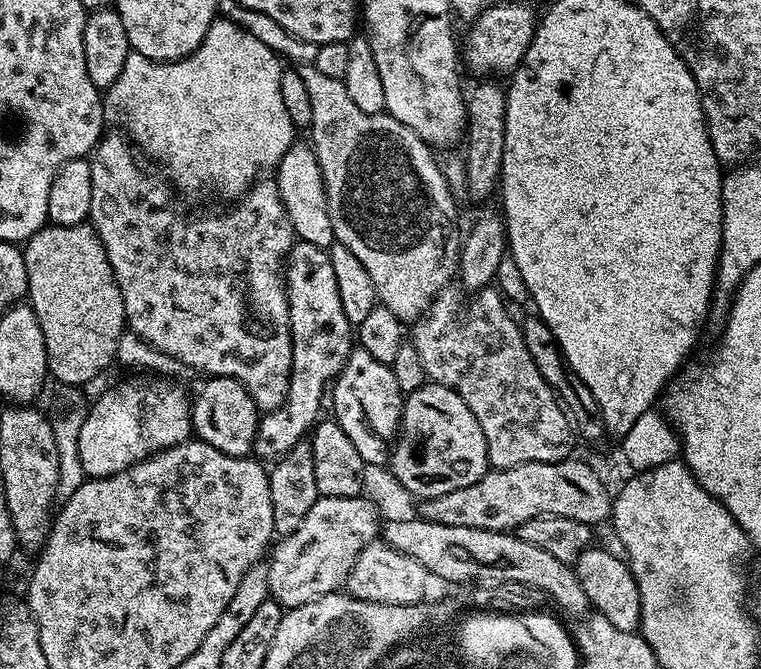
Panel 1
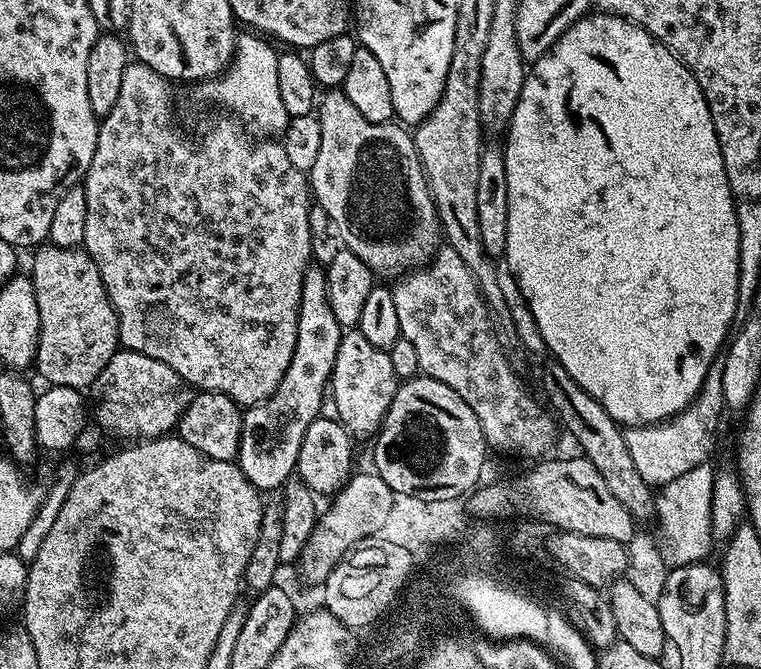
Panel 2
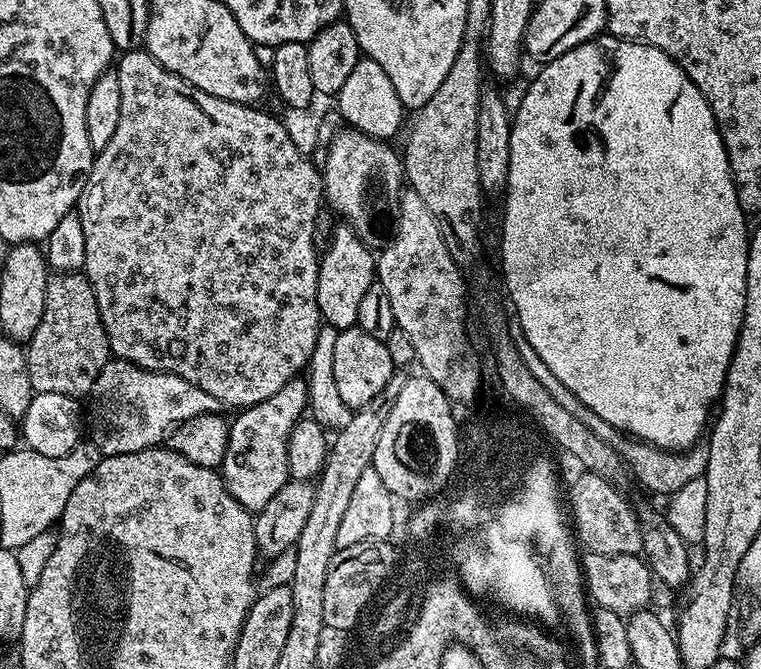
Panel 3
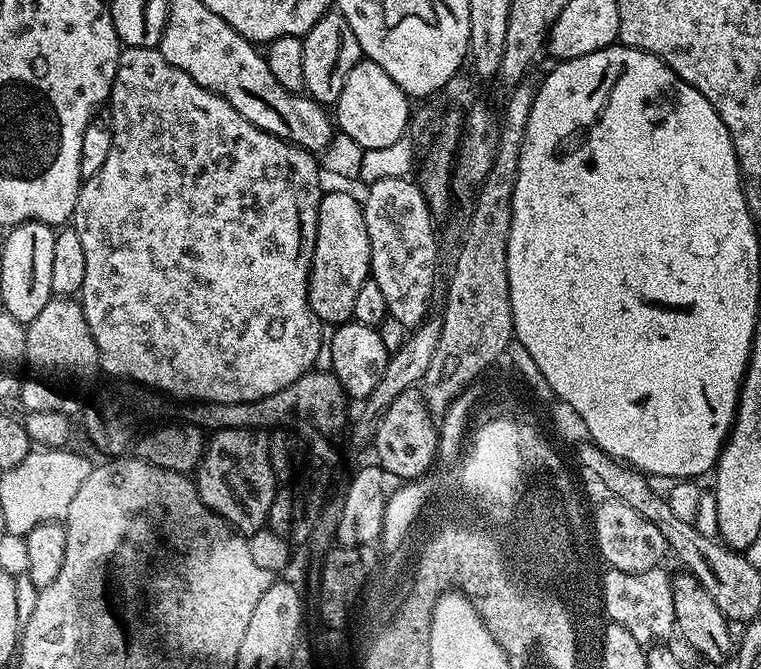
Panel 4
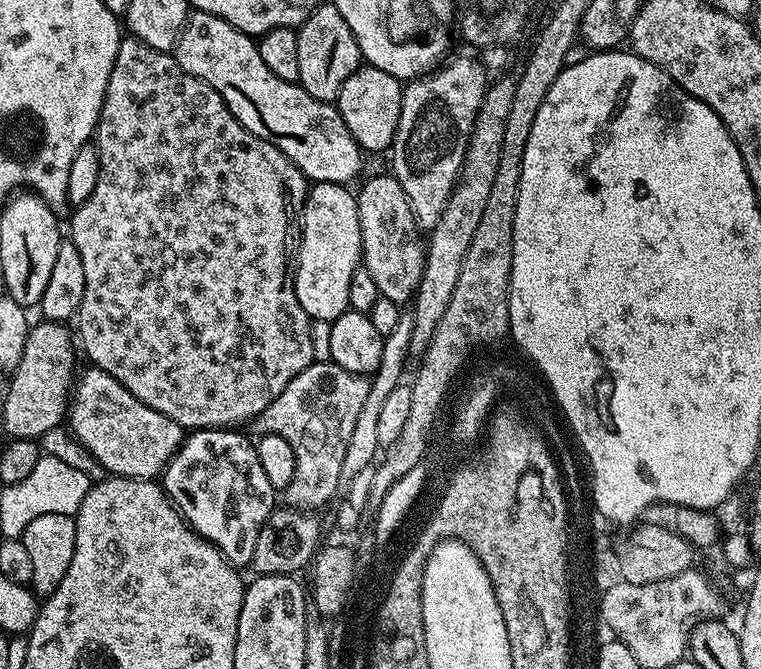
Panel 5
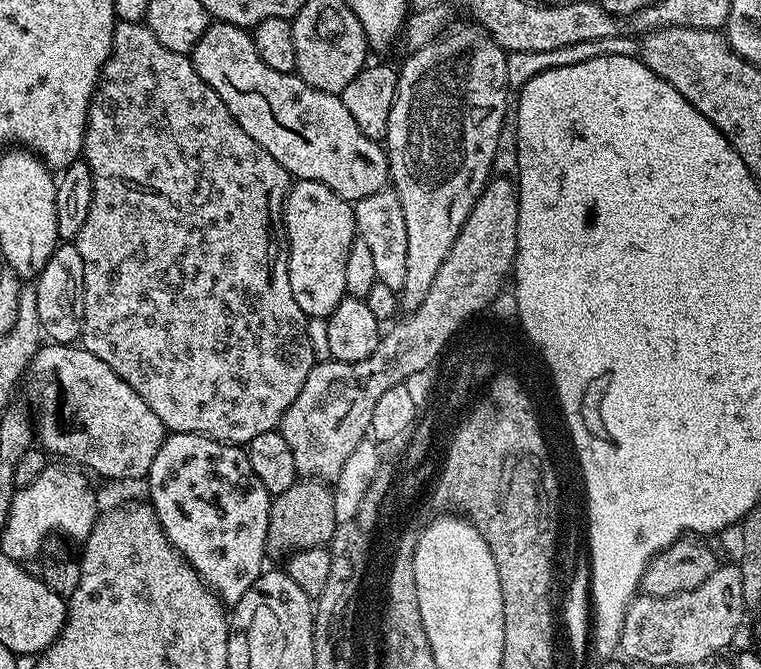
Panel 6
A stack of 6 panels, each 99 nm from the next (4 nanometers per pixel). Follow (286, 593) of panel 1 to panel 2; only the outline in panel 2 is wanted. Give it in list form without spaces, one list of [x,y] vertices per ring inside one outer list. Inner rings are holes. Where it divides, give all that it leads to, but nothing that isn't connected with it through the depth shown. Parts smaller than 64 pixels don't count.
[[[375,471],[359,472],[349,476],[343,488],[331,497],[332,505],[325,512],[323,509],[319,513],[314,530],[300,552],[300,572],[316,586],[323,585],[337,562],[351,548],[382,532],[383,523],[390,517],[394,507],[394,494],[390,486],[386,486],[386,482],[382,482],[382,478],[377,476]]]

